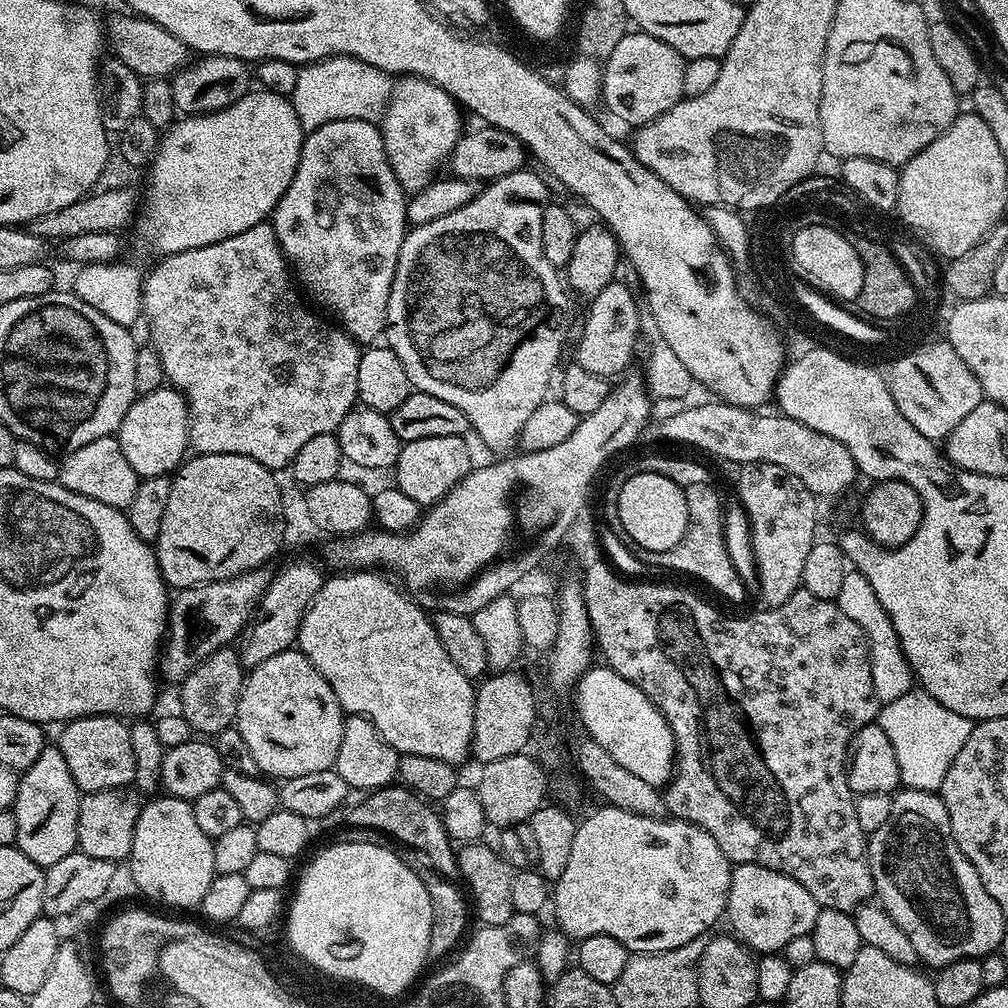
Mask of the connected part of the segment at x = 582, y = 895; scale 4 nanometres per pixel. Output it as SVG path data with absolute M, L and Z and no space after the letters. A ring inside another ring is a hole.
M600 806L593 816L577 823L574 850L570 850L562 878L555 881L550 896L551 907L556 907L555 927L576 942L594 934L618 938L632 954L665 952L686 946L686 942L711 933L719 920L721 923L728 907L733 867L718 842L697 824Z

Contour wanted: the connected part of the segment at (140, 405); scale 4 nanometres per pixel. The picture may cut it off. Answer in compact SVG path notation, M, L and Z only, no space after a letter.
M171 386L154 390L145 396L137 395L136 401L122 418L118 439L126 462L134 466L137 476L166 476L175 473L189 451L188 402L183 394Z

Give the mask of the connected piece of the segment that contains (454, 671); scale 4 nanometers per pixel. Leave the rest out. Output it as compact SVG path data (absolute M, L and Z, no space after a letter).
M344 570L329 575L302 618L298 648L330 682L345 713L370 720L397 752L422 754L453 766L469 759L476 688L446 654L433 617L391 575L380 570Z

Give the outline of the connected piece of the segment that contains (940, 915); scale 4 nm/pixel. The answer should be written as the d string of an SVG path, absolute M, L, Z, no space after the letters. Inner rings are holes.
M913 788L897 791L892 797L890 818L868 836L868 861L880 907L888 911L890 918L898 922L902 934L910 938L921 965L929 964L924 966L935 970L962 958L989 956L999 949L1006 934L1006 918L998 902L986 894L978 870L974 870L966 854L962 854L958 842L954 842L944 799L940 795Z

